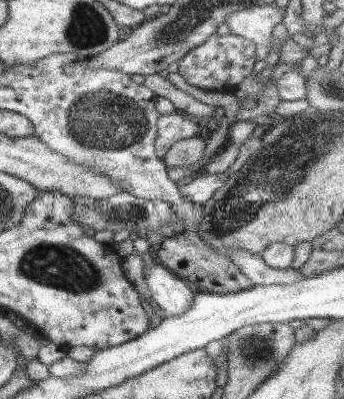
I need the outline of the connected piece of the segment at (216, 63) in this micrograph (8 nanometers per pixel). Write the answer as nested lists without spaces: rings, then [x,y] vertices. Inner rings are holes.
[[[227,33],[226,36],[211,34],[201,46],[189,50],[178,62],[177,73],[185,83],[203,91],[234,91],[239,82],[245,80],[255,64],[256,45],[242,37]]]

